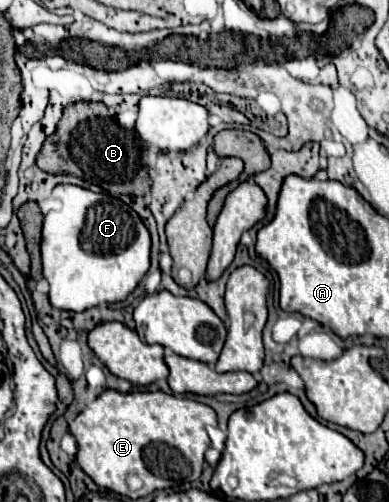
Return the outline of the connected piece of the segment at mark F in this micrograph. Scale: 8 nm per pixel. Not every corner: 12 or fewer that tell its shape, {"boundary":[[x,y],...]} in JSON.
{"boundary":[[56,185],[40,242],[50,303],[126,299],[150,233],[108,193]]}

